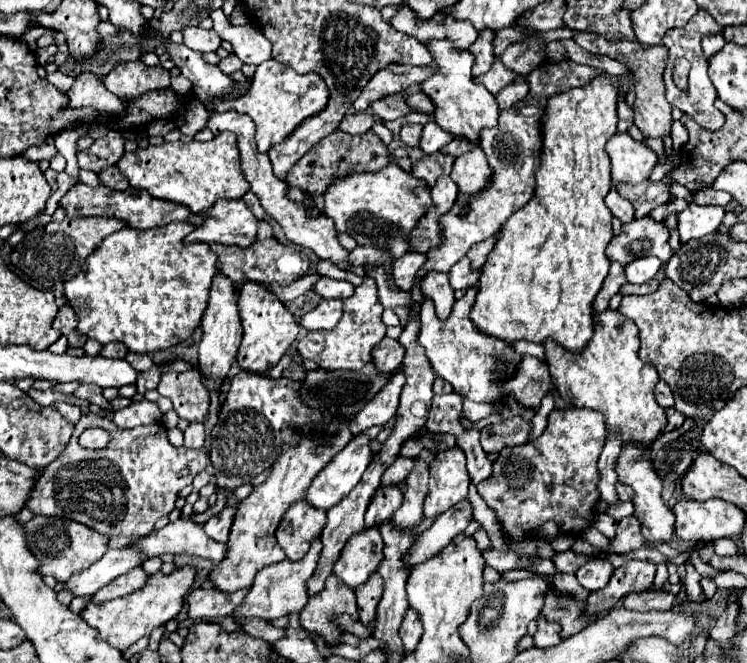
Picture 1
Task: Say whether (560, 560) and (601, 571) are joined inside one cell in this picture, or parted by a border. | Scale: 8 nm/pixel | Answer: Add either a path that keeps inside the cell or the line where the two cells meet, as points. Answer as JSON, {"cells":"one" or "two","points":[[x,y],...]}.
{"cells":"two","points":[[576,575],[577,571],[579,571],[579,569],[583,565],[585,565],[585,563],[592,561],[595,557]]}

